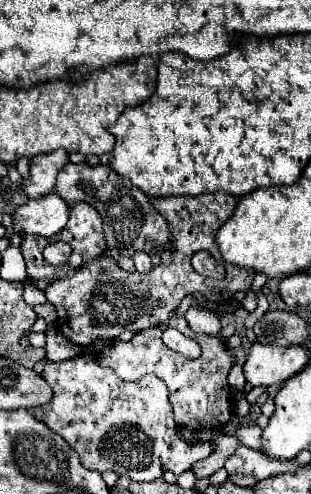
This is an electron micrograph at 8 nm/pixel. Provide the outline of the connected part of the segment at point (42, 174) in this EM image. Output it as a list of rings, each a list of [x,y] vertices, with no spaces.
[[[58,149],[48,155],[38,155],[30,163],[30,181],[24,183],[24,191],[30,199],[46,197],[46,193],[54,191],[56,177],[60,169],[68,163],[68,151]]]

